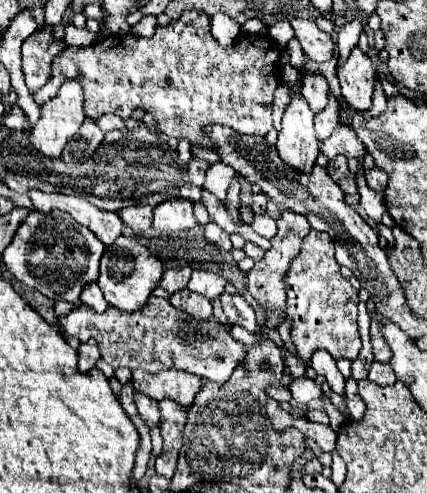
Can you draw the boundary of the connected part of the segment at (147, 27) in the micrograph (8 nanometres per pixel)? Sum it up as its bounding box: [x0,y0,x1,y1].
[132,16,156,36]

